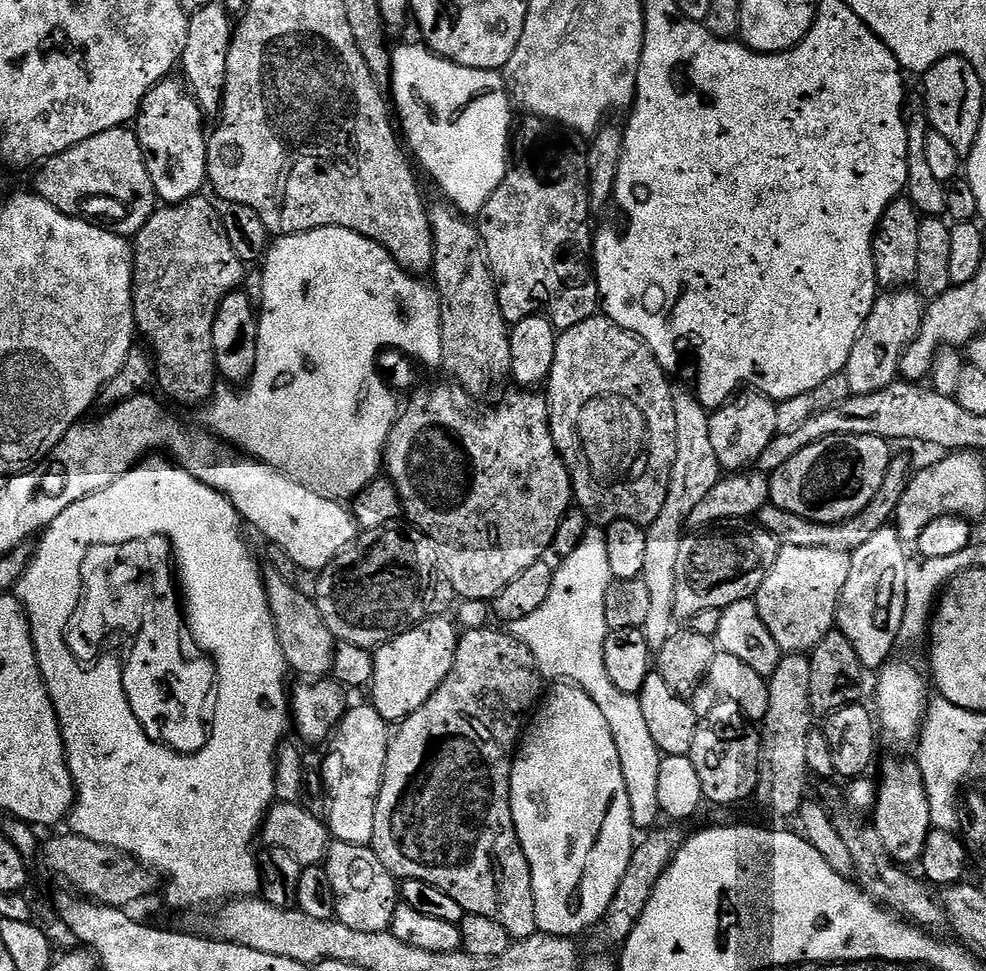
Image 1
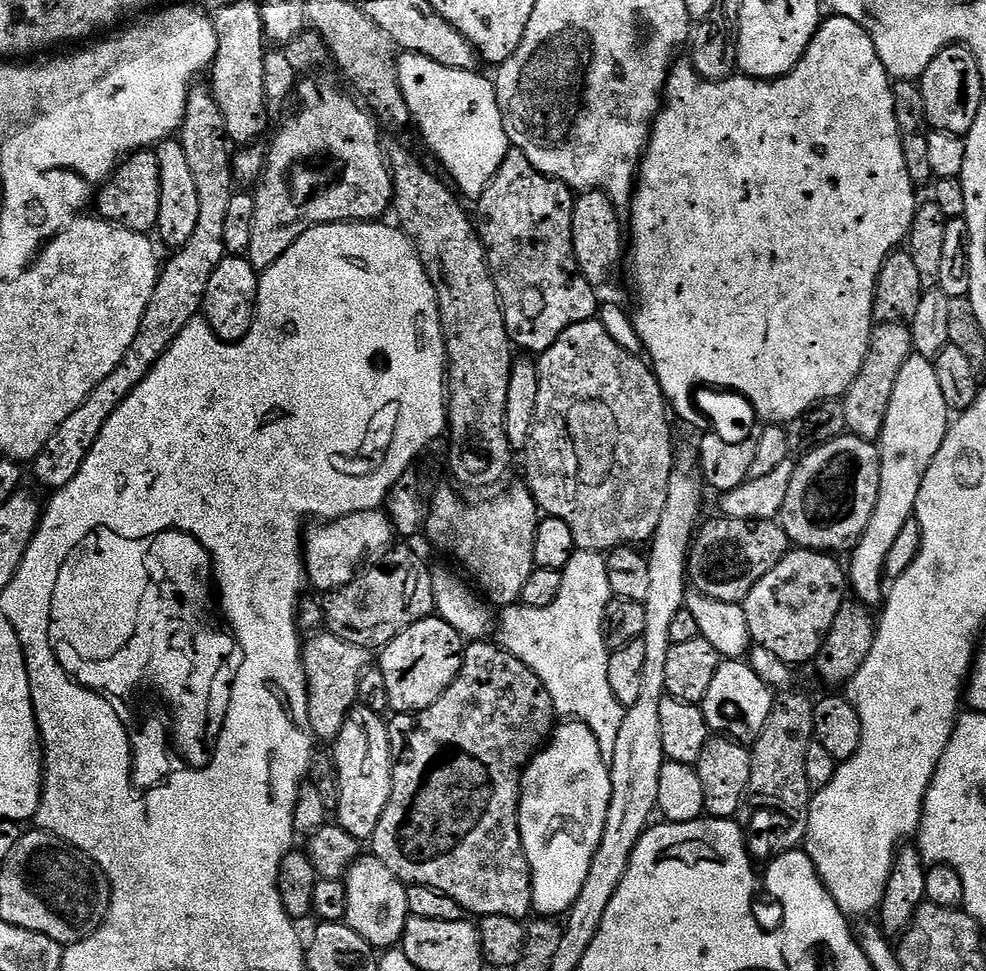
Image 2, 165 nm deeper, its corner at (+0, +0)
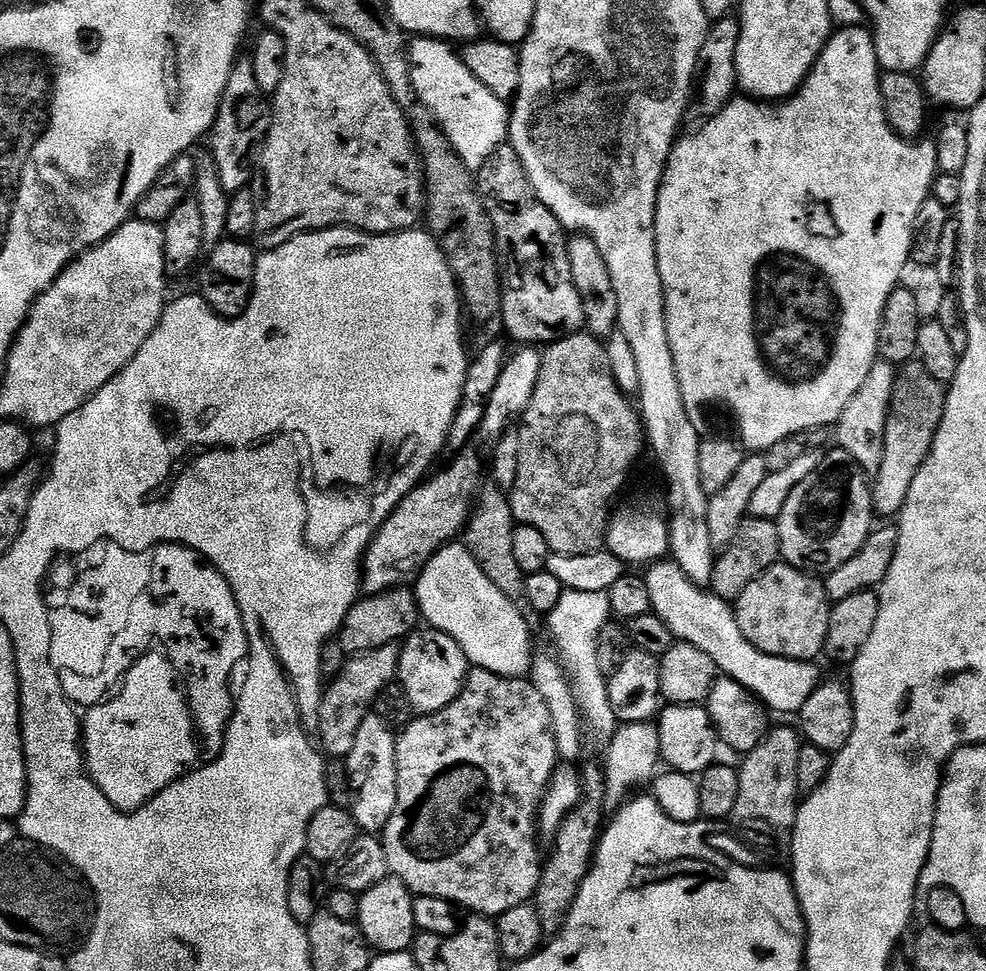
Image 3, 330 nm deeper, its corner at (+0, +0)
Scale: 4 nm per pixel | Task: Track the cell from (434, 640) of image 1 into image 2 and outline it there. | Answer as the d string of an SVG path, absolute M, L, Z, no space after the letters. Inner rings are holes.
M436 614L414 622L414 626L402 630L402 634L384 645L378 656L378 667L382 670L382 678L386 678L391 711L407 714L434 706L454 678L458 678L465 647L465 637Z

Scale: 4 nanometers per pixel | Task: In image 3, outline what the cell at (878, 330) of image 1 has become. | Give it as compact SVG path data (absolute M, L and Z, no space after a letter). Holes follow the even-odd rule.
M877 359L875 366L866 374L866 382L846 402L846 410L836 419L834 425L834 440L837 440L839 451L850 454L854 462L869 477L876 477L882 466L882 454L884 453L884 439L886 438L886 422L888 414L892 410L892 395L896 389L898 379L897 365L889 364L886 360Z

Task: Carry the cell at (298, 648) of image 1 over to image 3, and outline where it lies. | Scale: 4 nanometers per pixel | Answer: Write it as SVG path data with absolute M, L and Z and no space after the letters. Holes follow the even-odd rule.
M394 643L375 648L372 652L353 655L342 671L331 677L329 684L332 685L323 689L318 717L318 744L329 757L346 758L354 750L354 738L358 738L358 729L362 727L362 722L373 711L376 699L385 686L397 679L400 671L400 650L401 645Z

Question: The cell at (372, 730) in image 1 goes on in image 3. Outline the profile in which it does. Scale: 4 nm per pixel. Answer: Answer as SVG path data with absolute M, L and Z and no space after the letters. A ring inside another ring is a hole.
M369 714L358 729L358 738L354 738L354 750L346 757L348 773L356 791L356 799L352 801L351 813L356 819L357 829L364 834L383 833L384 827L390 822L390 814L394 814L398 782L396 781L396 736L382 718Z

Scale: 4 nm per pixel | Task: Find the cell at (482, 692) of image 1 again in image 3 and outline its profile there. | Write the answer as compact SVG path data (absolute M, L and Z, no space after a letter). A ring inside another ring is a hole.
M473 667L468 673L468 679L464 681L463 690L458 694L458 698L454 698L454 702L450 702L450 706L429 716L417 715L396 736L398 794L394 814L390 814L390 822L382 833L389 873L395 879L401 880L408 887L408 891L416 896L446 898L451 904L459 904L461 909L469 913L489 918L498 918L506 914L506 910L514 910L514 906L529 903L539 889L542 869L542 854L540 856L540 848L536 845L536 836L538 837L536 823L544 795L548 793L548 785L552 783L552 775L555 774L557 767L556 735L550 706L546 706L546 698L542 698L542 694L531 679L499 676L485 668Z

